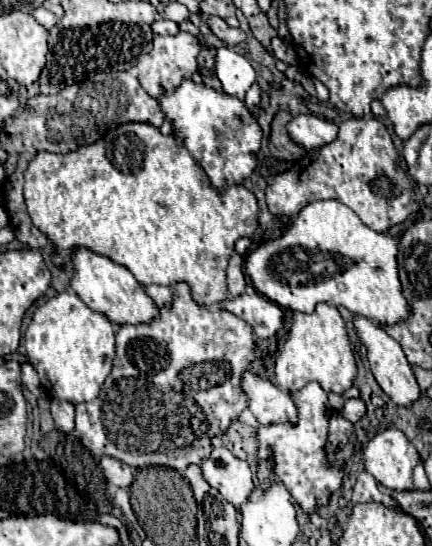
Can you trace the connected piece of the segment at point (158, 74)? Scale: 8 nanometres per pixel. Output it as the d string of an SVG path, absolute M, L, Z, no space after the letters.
M179 32L175 38L153 38L153 50L139 58L137 70L139 70L139 82L147 90L149 96L161 94L161 86L165 90L175 90L181 84L181 78L189 78L197 72L197 56L199 56L199 40L191 34Z

